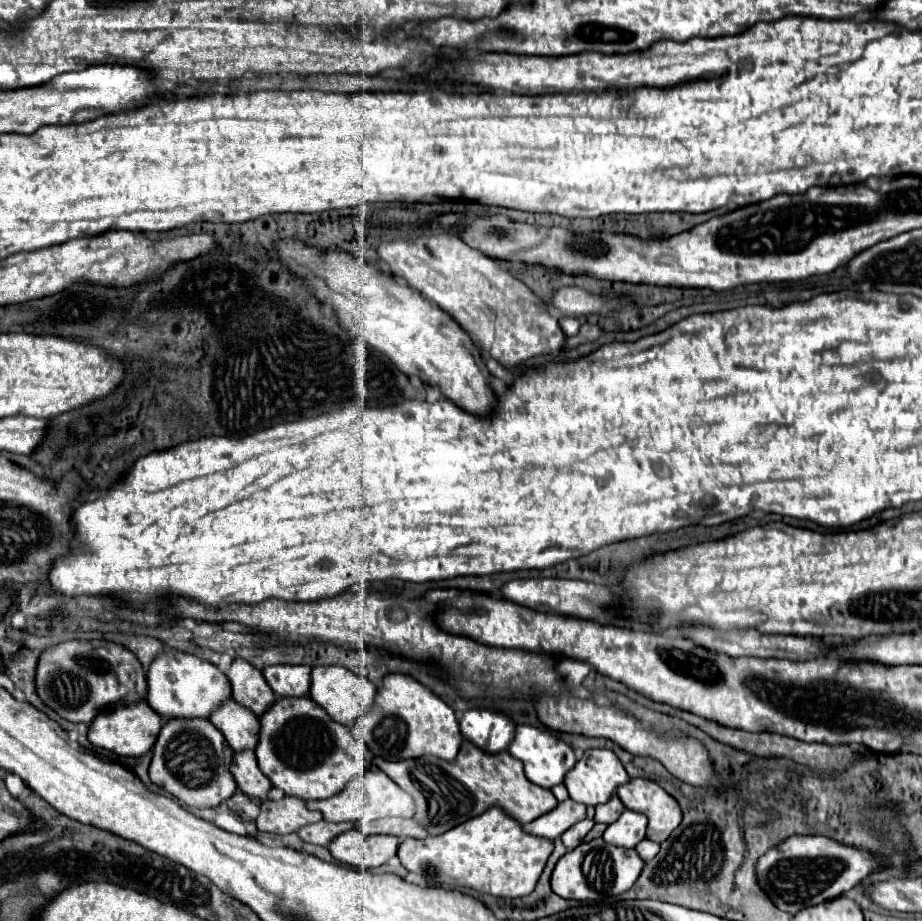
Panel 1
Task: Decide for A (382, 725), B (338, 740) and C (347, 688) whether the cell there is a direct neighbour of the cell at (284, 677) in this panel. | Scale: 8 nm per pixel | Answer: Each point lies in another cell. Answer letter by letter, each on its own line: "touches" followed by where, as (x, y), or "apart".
A: apart
B: touches (292, 696)
C: touches (310, 681)

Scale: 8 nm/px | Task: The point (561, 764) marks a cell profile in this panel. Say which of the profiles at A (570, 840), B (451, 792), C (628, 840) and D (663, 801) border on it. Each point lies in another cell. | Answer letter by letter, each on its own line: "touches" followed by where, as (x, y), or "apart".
A: apart
B: touches (524, 771)
C: apart
D: apart

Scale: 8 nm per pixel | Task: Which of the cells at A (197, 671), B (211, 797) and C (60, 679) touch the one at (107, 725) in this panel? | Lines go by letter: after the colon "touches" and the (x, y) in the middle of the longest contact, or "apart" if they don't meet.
A: touches (154, 710)
B: touches (156, 737)
C: touches (113, 707)

